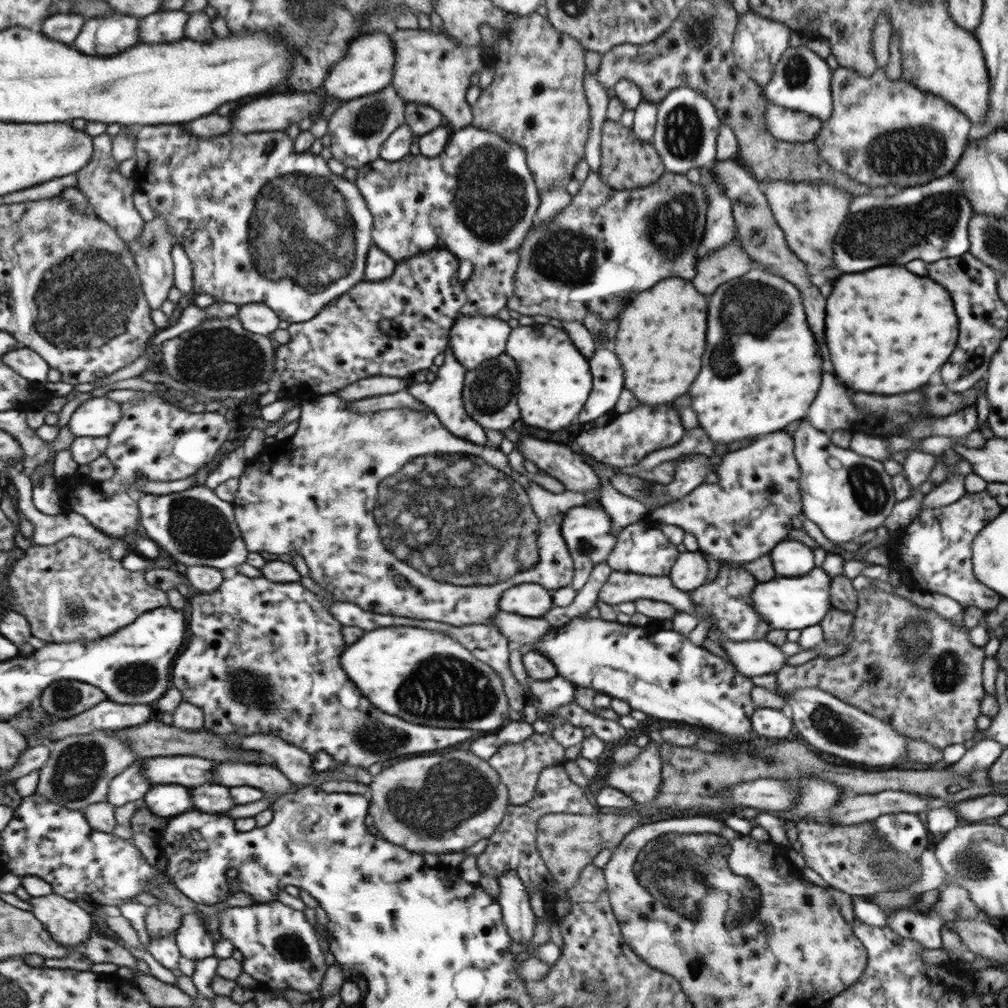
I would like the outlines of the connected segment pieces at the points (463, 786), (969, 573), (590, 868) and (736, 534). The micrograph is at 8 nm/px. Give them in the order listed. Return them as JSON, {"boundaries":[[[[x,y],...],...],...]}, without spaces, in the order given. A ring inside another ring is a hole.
{"boundaries":[[[[467,748],[448,750],[448,754],[424,754],[394,766],[387,764],[369,784],[373,825],[388,842],[412,852],[464,852],[474,846],[474,838],[476,842],[489,838],[507,812],[508,792],[496,771]]],[[[987,491],[966,493],[960,500],[938,508],[925,508],[906,528],[893,533],[890,545],[894,554],[892,570],[900,573],[902,585],[938,593],[955,600],[964,610],[976,607],[992,611],[1001,601],[1001,597],[975,577],[974,538],[998,514],[1003,511]]],[[[590,864],[582,870],[579,880],[570,890],[571,904],[596,902],[604,890],[607,890],[607,881],[603,869]]],[[[776,432],[768,438],[756,440],[746,448],[736,452],[728,452],[716,468],[717,484],[702,482],[686,496],[670,501],[664,506],[650,511],[648,516],[662,522],[682,528],[686,533],[692,534],[698,541],[699,551],[706,553],[710,559],[726,563],[750,563],[758,561],[764,555],[771,553],[772,548],[784,540],[792,530],[792,518],[802,512],[802,488],[799,480],[802,468],[795,457],[794,435]]]]}

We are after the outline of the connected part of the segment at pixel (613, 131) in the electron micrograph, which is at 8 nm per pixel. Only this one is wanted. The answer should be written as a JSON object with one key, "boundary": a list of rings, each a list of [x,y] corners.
{"boundary":[[[606,118],[601,129],[601,165],[600,178],[616,190],[632,190],[648,186],[665,174],[665,166],[654,145],[640,140],[633,129],[624,127],[618,121]]]}

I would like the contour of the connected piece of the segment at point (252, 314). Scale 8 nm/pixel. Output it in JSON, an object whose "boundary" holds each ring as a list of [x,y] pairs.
{"boundary":[[[253,303],[241,305],[239,318],[243,320],[244,327],[254,334],[272,336],[284,319],[276,312],[276,309],[266,303]]]}

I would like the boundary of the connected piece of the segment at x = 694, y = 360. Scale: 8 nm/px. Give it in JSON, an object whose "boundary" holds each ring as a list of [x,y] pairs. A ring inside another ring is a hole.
{"boundary":[[[670,278],[668,282],[660,282],[660,286],[652,286],[650,290],[640,292],[620,314],[620,322],[624,322],[624,326],[620,326],[620,338],[616,338],[614,352],[624,368],[624,386],[632,390],[638,402],[664,404],[688,392],[690,384],[700,372],[700,358],[706,346],[706,308],[706,298],[698,290],[694,290],[690,282]]]}

